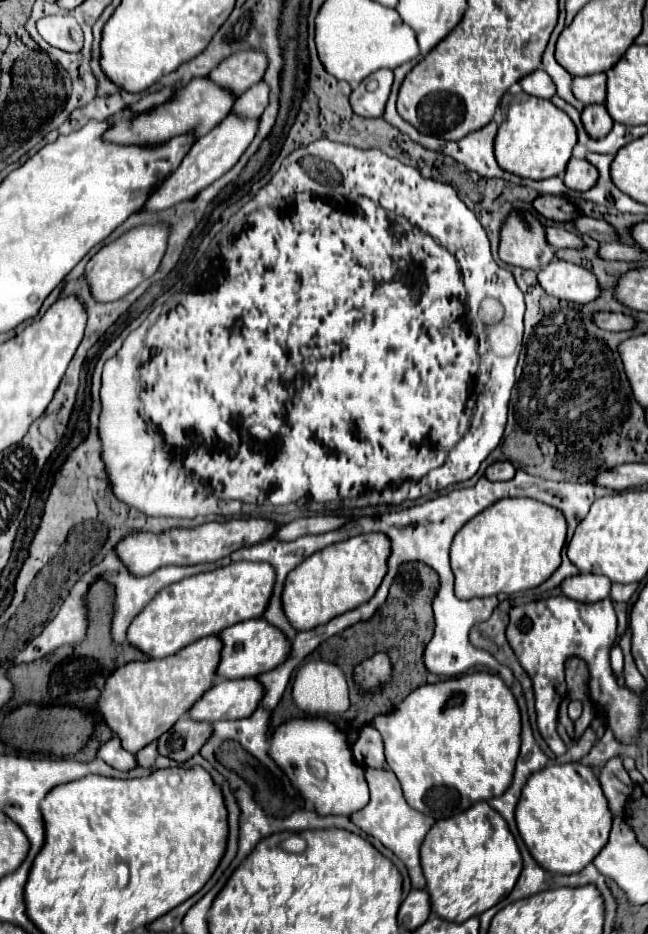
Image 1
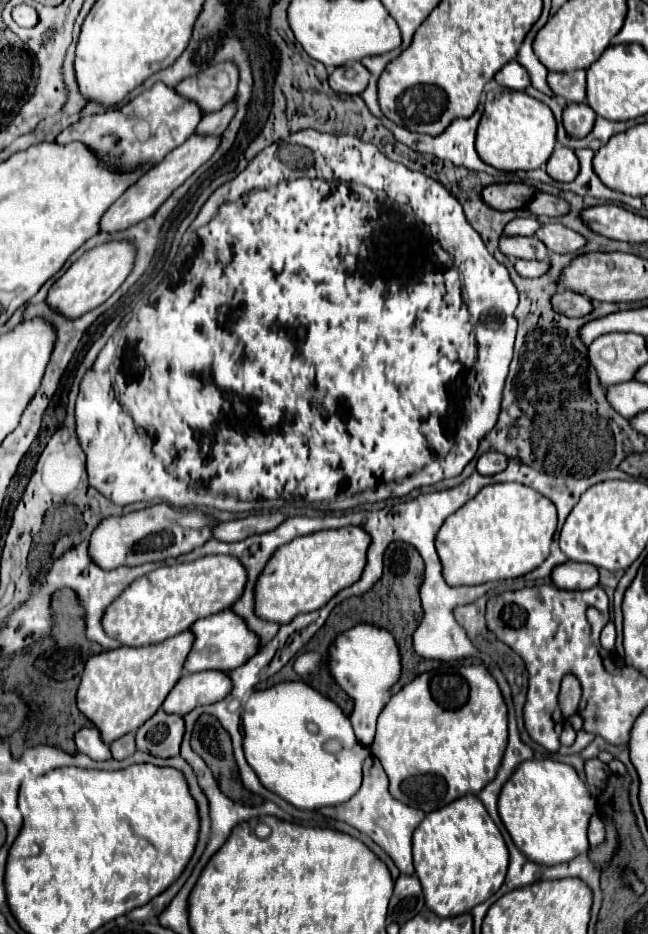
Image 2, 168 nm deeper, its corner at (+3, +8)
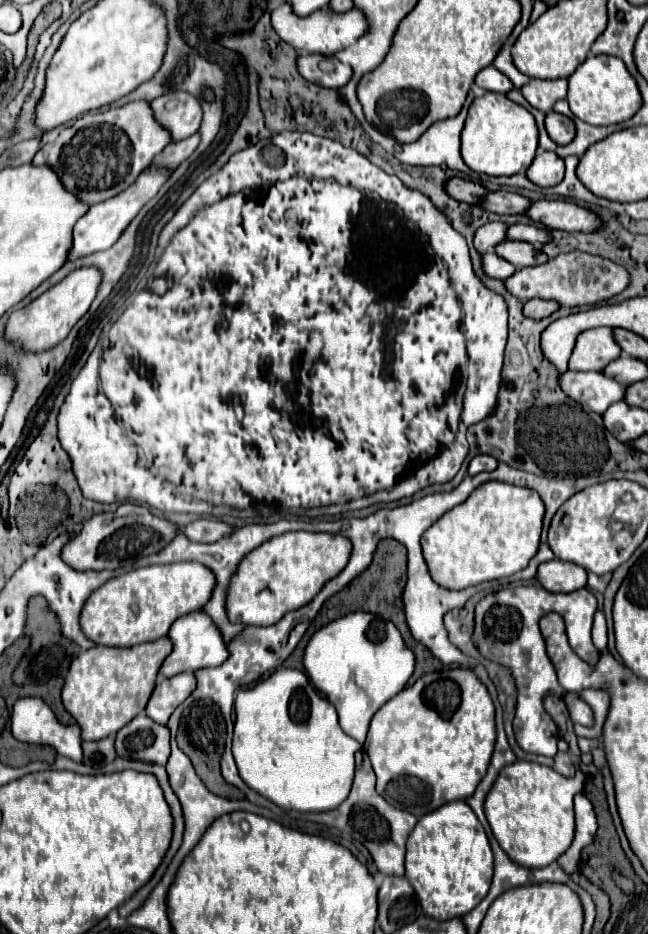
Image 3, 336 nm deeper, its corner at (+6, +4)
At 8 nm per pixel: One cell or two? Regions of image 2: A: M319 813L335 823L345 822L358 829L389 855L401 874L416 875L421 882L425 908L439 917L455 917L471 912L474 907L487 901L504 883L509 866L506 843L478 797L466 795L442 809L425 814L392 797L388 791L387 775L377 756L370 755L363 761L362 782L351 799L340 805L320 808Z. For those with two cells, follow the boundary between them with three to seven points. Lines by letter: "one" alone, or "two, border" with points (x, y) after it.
A: two, border (425, 814), (411, 835), (411, 858), (414, 874)

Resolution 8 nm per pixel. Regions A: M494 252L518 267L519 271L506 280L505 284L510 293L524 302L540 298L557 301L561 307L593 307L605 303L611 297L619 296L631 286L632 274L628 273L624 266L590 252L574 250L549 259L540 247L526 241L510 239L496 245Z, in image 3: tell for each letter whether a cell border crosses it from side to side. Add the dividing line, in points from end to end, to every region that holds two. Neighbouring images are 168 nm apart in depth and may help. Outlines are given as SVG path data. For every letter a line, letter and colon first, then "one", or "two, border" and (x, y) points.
A: two, border (549, 259), (541, 264), (525, 266), (519, 270)

